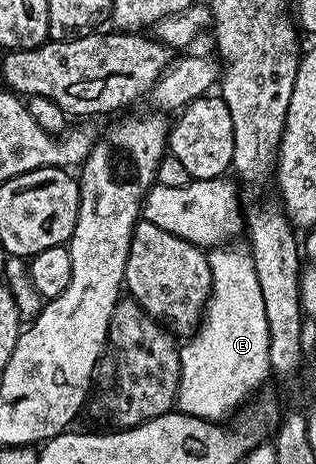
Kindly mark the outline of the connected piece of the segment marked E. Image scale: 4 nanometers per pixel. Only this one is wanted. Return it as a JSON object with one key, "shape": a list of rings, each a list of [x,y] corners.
{"shape":[[[226,245],[208,252],[213,274],[209,302],[205,304],[200,327],[179,347],[181,376],[175,407],[184,415],[214,421],[228,420],[242,404],[258,394],[256,391],[271,375],[263,289],[259,287],[259,277],[255,277],[253,256],[244,246],[237,246]]]}

